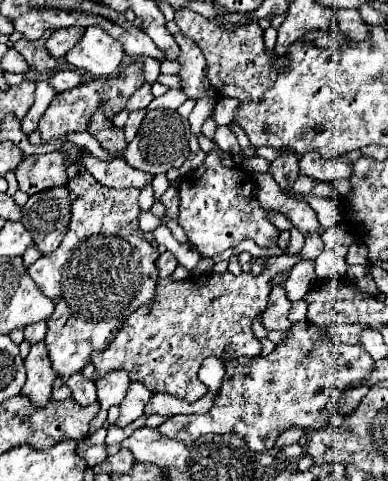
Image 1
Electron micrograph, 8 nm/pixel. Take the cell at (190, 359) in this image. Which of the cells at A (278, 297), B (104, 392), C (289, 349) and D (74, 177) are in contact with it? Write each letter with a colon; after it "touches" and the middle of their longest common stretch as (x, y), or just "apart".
A: touches (268, 299)
B: touches (117, 369)
C: touches (241, 356)
D: touches (124, 321)

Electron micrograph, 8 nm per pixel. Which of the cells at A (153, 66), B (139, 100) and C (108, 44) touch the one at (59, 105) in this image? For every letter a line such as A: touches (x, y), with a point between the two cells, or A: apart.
A: touches (142, 70)
B: touches (133, 93)
C: touches (106, 77)

